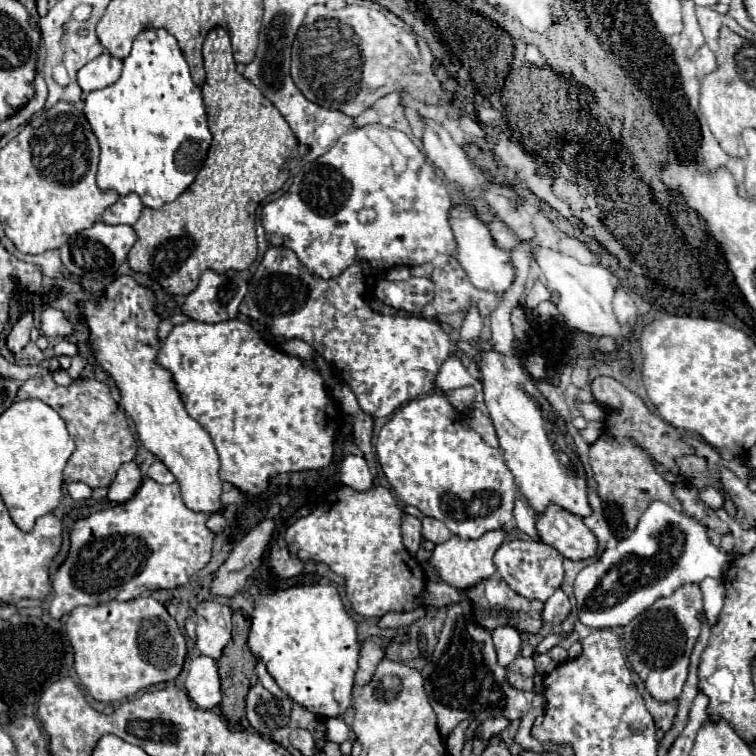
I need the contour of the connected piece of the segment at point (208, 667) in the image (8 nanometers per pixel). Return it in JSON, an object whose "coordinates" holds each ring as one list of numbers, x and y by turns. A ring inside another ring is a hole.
{"coordinates":[[199,655,191,661,189,675,185,679,189,697,203,709,213,709,221,701,221,683,217,675,217,663,211,657]]}

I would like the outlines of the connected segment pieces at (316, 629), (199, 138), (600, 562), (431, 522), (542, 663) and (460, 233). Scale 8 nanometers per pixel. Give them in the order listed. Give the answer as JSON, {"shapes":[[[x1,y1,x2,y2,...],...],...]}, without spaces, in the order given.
{"shapes":[[[333,583,289,587,285,591,251,589,255,611,249,647,261,657,277,685,307,711,337,717,351,707,351,691,359,661,357,625,347,615]],[[143,29,131,47,131,53,123,59,121,77,105,87,85,95,85,117,97,135,101,157,97,169,99,189,115,189,119,195,137,193,145,207,159,209,165,203,175,201,201,171,211,133,207,127,207,111,201,97,201,87,193,83,189,65,177,45,177,39,165,29]],[[653,501,647,507,647,511,641,515,637,529,627,539,619,541,617,547,613,547,613,549,605,549,595,563,585,567,577,575,577,579,575,579,577,615,579,615,579,621,591,629,593,627,595,629,625,627,631,619,635,619,639,613,643,613,647,607,651,607,651,603,655,599,671,595,681,585,689,585,689,583,697,585,705,577,721,579,721,577,725,577,727,569,729,569,729,557,725,553,721,553,715,545,711,545,711,541,707,537,707,529,699,521,691,519,687,513,677,513,667,503]],[[425,517,423,519,423,537,433,543,443,543,451,537,451,531,445,527,443,521,433,519,433,517]],[[535,653,533,655,533,661,535,661,535,669,539,675,549,675,553,669,555,669,555,663,551,661,551,657,547,653]],[[465,203,455,205,451,209,451,229,457,239,457,261,469,275,471,283,477,289,485,289,491,293,503,293,513,283,513,277,515,277,515,269,511,265,509,253,495,247,495,241,491,239,491,233,487,231,487,227,483,227,483,223,475,219,475,213]]]}

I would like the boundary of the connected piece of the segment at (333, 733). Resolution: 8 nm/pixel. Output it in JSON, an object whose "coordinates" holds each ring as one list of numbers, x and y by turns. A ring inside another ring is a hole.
{"coordinates":[[341,717,337,719,327,719,327,739,333,743,343,743,349,739,349,727]]}

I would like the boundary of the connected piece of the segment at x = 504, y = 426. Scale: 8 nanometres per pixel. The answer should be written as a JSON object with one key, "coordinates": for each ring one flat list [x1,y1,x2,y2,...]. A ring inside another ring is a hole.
{"coordinates":[[481,343,479,369,483,375,483,403,497,429,505,465,513,473,521,497,525,497,535,513,543,513,549,505,559,505,579,517,591,515,587,475,579,461,573,437,567,433,559,413,543,399,537,383,527,375,521,359,499,355,491,343]]}

